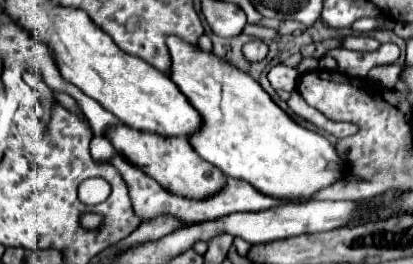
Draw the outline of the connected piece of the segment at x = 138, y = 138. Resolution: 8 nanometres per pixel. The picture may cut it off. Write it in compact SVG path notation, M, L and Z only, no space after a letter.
M126 124L108 128L106 138L112 142L112 146L118 150L118 154L122 154L134 166L142 168L156 182L160 182L160 186L164 186L166 190L170 190L174 194L188 196L188 198L208 198L208 196L216 194L226 182L224 174L220 170L216 170L216 166L198 158L198 154L192 150L192 146L188 144L186 138L180 138L180 136L168 138L168 136L160 136L156 132L134 130Z

